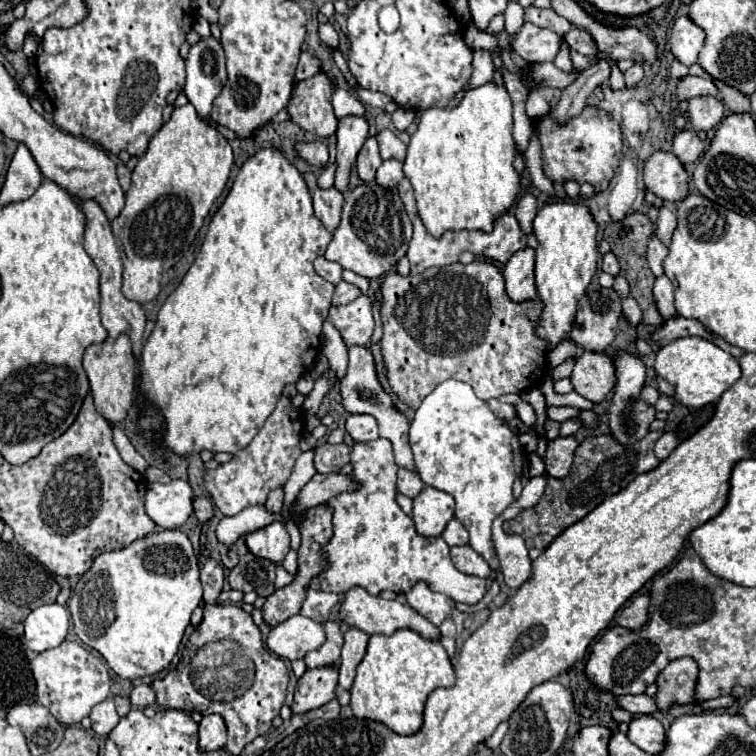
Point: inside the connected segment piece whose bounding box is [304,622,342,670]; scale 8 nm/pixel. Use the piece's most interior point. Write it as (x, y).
(328, 654)

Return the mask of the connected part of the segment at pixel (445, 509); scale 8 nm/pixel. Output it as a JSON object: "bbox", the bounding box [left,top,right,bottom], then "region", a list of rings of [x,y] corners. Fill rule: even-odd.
{"bbox":[412,486,454,536],"region":[[[426,486],[414,498],[412,518],[422,536],[440,536],[444,526],[454,518],[454,498],[448,492]]]}

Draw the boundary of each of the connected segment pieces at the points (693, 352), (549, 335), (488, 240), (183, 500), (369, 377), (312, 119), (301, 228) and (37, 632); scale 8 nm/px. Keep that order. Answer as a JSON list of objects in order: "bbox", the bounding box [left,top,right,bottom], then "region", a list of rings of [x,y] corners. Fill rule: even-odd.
[{"bbox":[656,336,740,408],"region":[[[696,336],[678,338],[666,344],[656,356],[656,372],[674,386],[674,400],[686,408],[702,408],[706,404],[716,402],[722,392],[728,390],[740,378],[740,366],[732,354]]]},{"bbox":[534,202,598,348],"region":[[[552,202],[538,210],[534,218],[534,234],[538,238],[536,248],[536,290],[538,298],[544,302],[542,322],[538,334],[548,340],[548,348],[554,348],[560,340],[568,338],[576,306],[586,292],[592,276],[596,274],[598,246],[596,246],[598,224],[590,210],[580,202]]]},{"bbox":[398,178,526,274],"region":[[[404,178],[400,184],[398,184],[398,192],[400,192],[400,200],[404,202],[404,208],[410,216],[410,222],[414,226],[414,236],[412,236],[412,242],[410,242],[410,248],[408,248],[408,260],[410,260],[410,274],[422,274],[426,268],[432,268],[432,266],[448,266],[448,264],[454,264],[460,256],[460,252],[468,250],[472,252],[476,258],[484,258],[488,262],[498,262],[498,264],[506,264],[510,260],[512,254],[516,254],[518,250],[526,248],[526,236],[524,232],[520,230],[518,226],[518,220],[514,218],[514,214],[506,212],[502,216],[498,216],[494,220],[494,230],[492,232],[480,232],[480,230],[448,230],[444,232],[440,238],[434,238],[432,234],[428,234],[428,230],[424,228],[420,216],[418,216],[418,210],[416,210],[416,200],[414,200],[414,190],[412,190],[412,184],[408,178]]]},{"bbox":[144,480,192,528],"region":[[[172,480],[168,484],[150,484],[144,500],[146,514],[160,528],[178,528],[186,524],[192,514],[192,488],[184,480]]]},{"bbox":[340,346,414,468],"region":[[[350,346],[348,348],[350,354],[350,362],[348,362],[348,370],[346,376],[340,380],[340,396],[342,396],[342,406],[344,410],[360,410],[360,414],[370,414],[376,418],[378,428],[380,428],[380,436],[388,438],[394,446],[394,456],[396,456],[396,464],[402,468],[414,468],[414,458],[412,458],[412,448],[408,442],[408,428],[410,428],[410,420],[392,404],[390,394],[382,388],[378,374],[376,374],[376,366],[374,366],[374,356],[372,350],[368,346]]]},{"bbox":[288,72,338,136],"region":[[[326,72],[298,82],[288,104],[292,122],[316,136],[332,136],[338,124],[330,104],[332,90],[334,86]]]},{"bbox":[140,146,334,456],"region":[[[274,146],[262,148],[242,164],[224,204],[210,220],[204,244],[198,252],[194,264],[186,272],[180,286],[168,296],[168,300],[160,308],[154,332],[150,334],[150,338],[142,350],[142,362],[140,362],[142,388],[146,390],[144,394],[148,396],[152,406],[162,410],[166,416],[168,432],[162,438],[162,442],[168,450],[172,450],[174,454],[180,454],[180,456],[186,456],[190,452],[200,452],[200,450],[236,454],[246,444],[250,444],[250,440],[258,434],[258,430],[262,428],[266,418],[272,414],[278,398],[282,396],[282,388],[288,382],[296,382],[304,372],[312,370],[312,364],[320,352],[322,322],[328,318],[330,300],[332,300],[332,292],[334,292],[334,284],[320,278],[312,268],[312,262],[326,252],[326,246],[330,242],[332,242],[332,232],[328,232],[326,226],[316,218],[314,208],[312,208],[312,196],[308,192],[308,186],[306,186],[302,174],[296,170],[296,166],[292,162],[288,162],[286,154],[280,148],[274,148]]]},{"bbox":[24,604,70,652],"region":[[[46,604],[28,614],[24,620],[24,636],[28,648],[44,652],[64,642],[70,626],[70,610],[60,604]]]}]

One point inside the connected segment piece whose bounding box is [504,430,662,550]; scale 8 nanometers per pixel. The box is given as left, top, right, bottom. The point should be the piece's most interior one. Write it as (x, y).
(602, 468)

